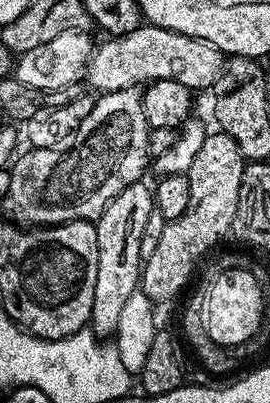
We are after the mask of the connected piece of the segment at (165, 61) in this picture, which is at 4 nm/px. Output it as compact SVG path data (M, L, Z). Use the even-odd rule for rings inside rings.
M143 24L132 32L110 36L105 40L107 42L97 43L86 66L85 81L90 82L91 91L111 94L117 90L126 90L130 86L152 83L157 78L180 80L180 84L184 84L192 92L209 91L215 80L222 75L222 50L216 48L216 44L200 40L196 36L184 36L180 32Z

